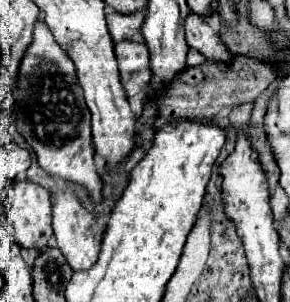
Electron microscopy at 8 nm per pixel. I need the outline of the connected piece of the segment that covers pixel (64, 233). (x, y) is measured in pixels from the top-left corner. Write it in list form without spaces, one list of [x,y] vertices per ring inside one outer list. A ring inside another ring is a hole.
[[[61,190],[53,194],[53,234],[57,240],[59,250],[63,252],[63,256],[67,258],[69,266],[73,270],[89,270],[99,256],[99,246],[103,240],[103,226],[97,222],[97,216],[87,212],[79,198],[69,192],[69,190]]]

